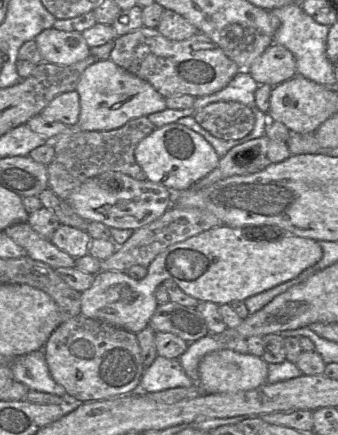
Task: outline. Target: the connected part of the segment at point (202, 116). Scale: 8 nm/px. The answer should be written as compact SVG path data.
M234 101L210 103L194 114L196 122L221 140L238 140L254 128L255 115L246 105Z

